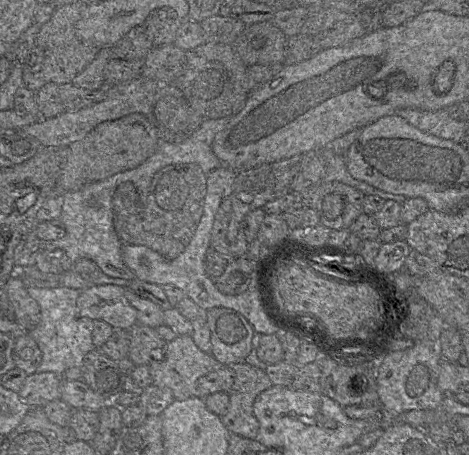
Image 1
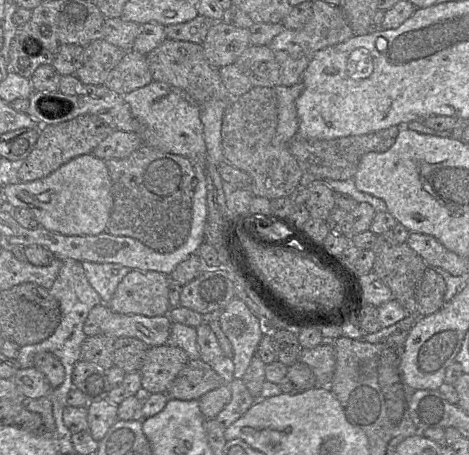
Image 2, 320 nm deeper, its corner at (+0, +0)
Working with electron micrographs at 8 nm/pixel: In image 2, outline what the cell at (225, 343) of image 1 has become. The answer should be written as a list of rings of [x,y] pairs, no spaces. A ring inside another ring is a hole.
[[[234,297],[220,312],[218,322],[232,345],[234,378],[242,379],[266,333],[261,321],[247,305]]]

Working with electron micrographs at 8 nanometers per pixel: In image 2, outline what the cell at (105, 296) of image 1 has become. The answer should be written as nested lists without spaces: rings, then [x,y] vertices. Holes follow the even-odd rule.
[[[131,270],[118,284],[107,306],[113,313],[146,317],[168,315],[169,275]]]

